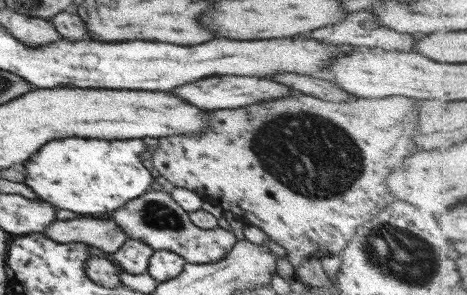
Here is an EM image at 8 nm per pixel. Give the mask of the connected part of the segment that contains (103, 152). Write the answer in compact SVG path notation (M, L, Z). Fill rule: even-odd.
M67 136L67 139L55 139L45 143L22 165L25 185L31 187L39 199L51 203L56 209L68 209L81 217L98 217L100 213L112 213L129 200L138 198L151 189L154 178L151 171L143 165L141 153L149 146L141 138L133 139L97 139L83 136Z

